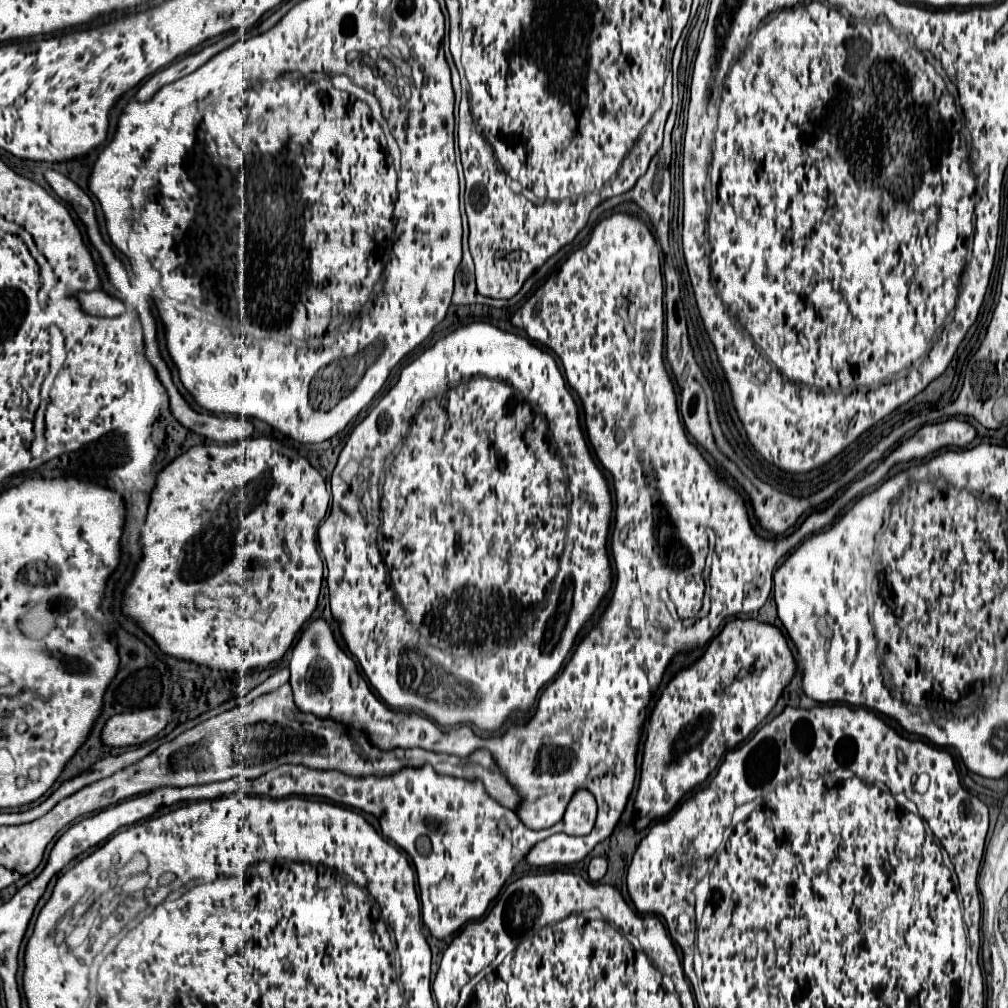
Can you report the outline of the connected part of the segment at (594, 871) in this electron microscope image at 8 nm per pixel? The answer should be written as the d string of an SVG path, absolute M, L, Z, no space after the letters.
M592 858L588 864L588 876L590 880L600 880L606 874L606 860L604 858Z

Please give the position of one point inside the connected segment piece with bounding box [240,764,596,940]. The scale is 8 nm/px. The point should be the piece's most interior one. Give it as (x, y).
(476, 843)

